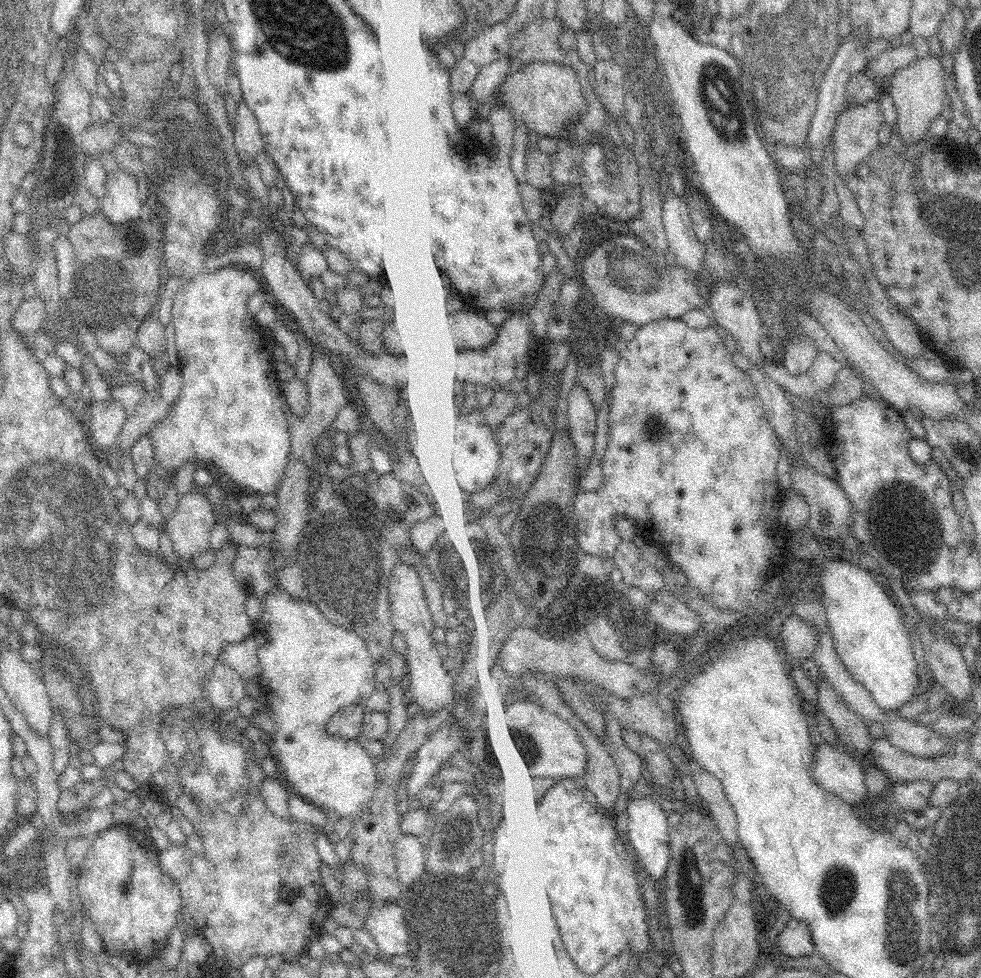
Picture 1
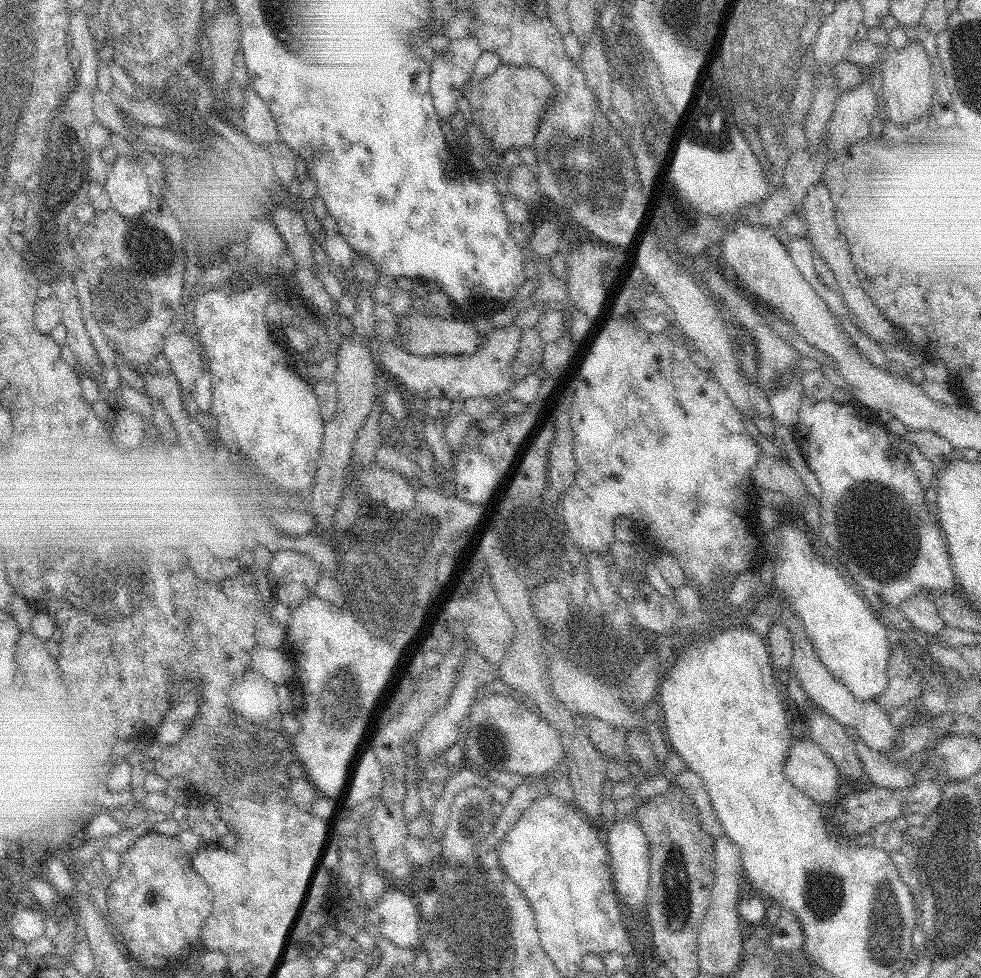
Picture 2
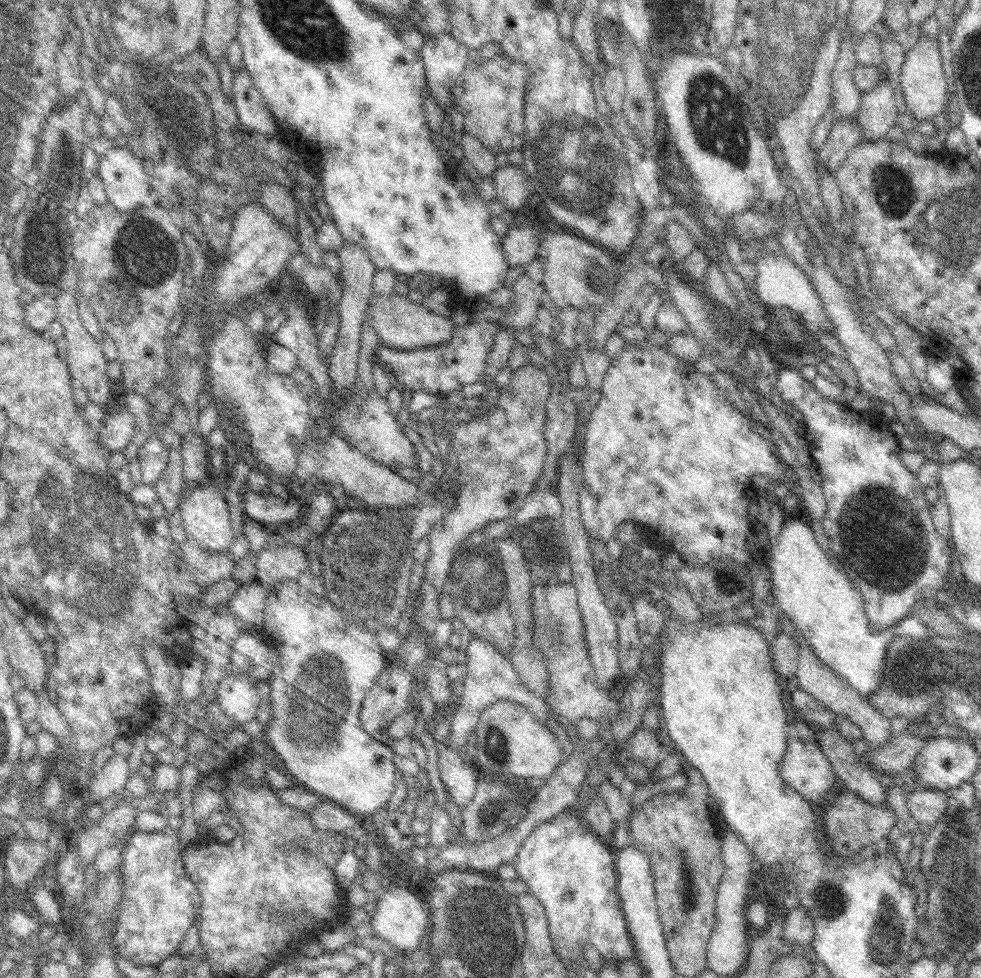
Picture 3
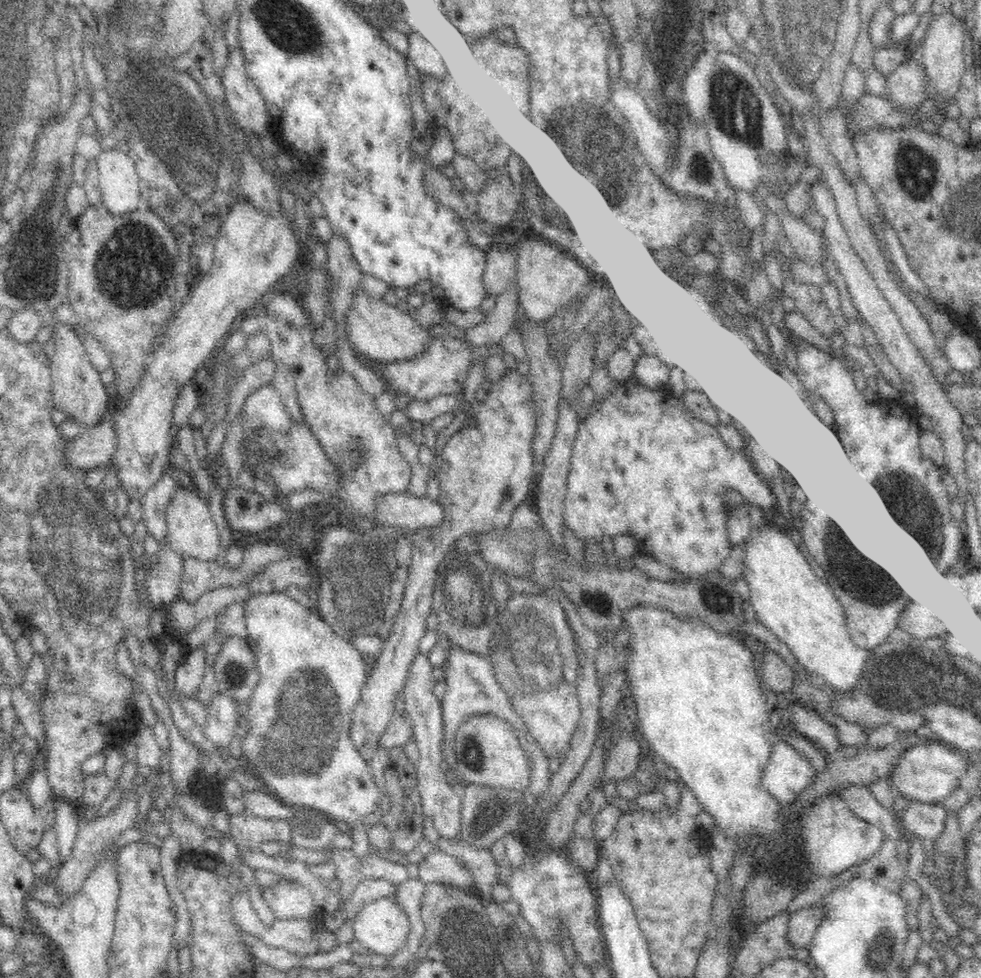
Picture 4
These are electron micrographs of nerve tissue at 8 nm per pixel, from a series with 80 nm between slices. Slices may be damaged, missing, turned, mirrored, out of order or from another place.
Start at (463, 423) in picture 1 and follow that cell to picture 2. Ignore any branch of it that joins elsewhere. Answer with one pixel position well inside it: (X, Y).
(476, 476)

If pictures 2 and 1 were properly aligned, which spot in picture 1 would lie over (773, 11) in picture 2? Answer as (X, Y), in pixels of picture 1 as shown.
(793, 19)

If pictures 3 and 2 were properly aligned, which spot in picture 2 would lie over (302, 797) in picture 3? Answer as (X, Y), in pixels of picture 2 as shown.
(317, 804)

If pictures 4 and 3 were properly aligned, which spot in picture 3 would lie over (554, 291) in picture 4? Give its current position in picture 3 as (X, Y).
(570, 278)

